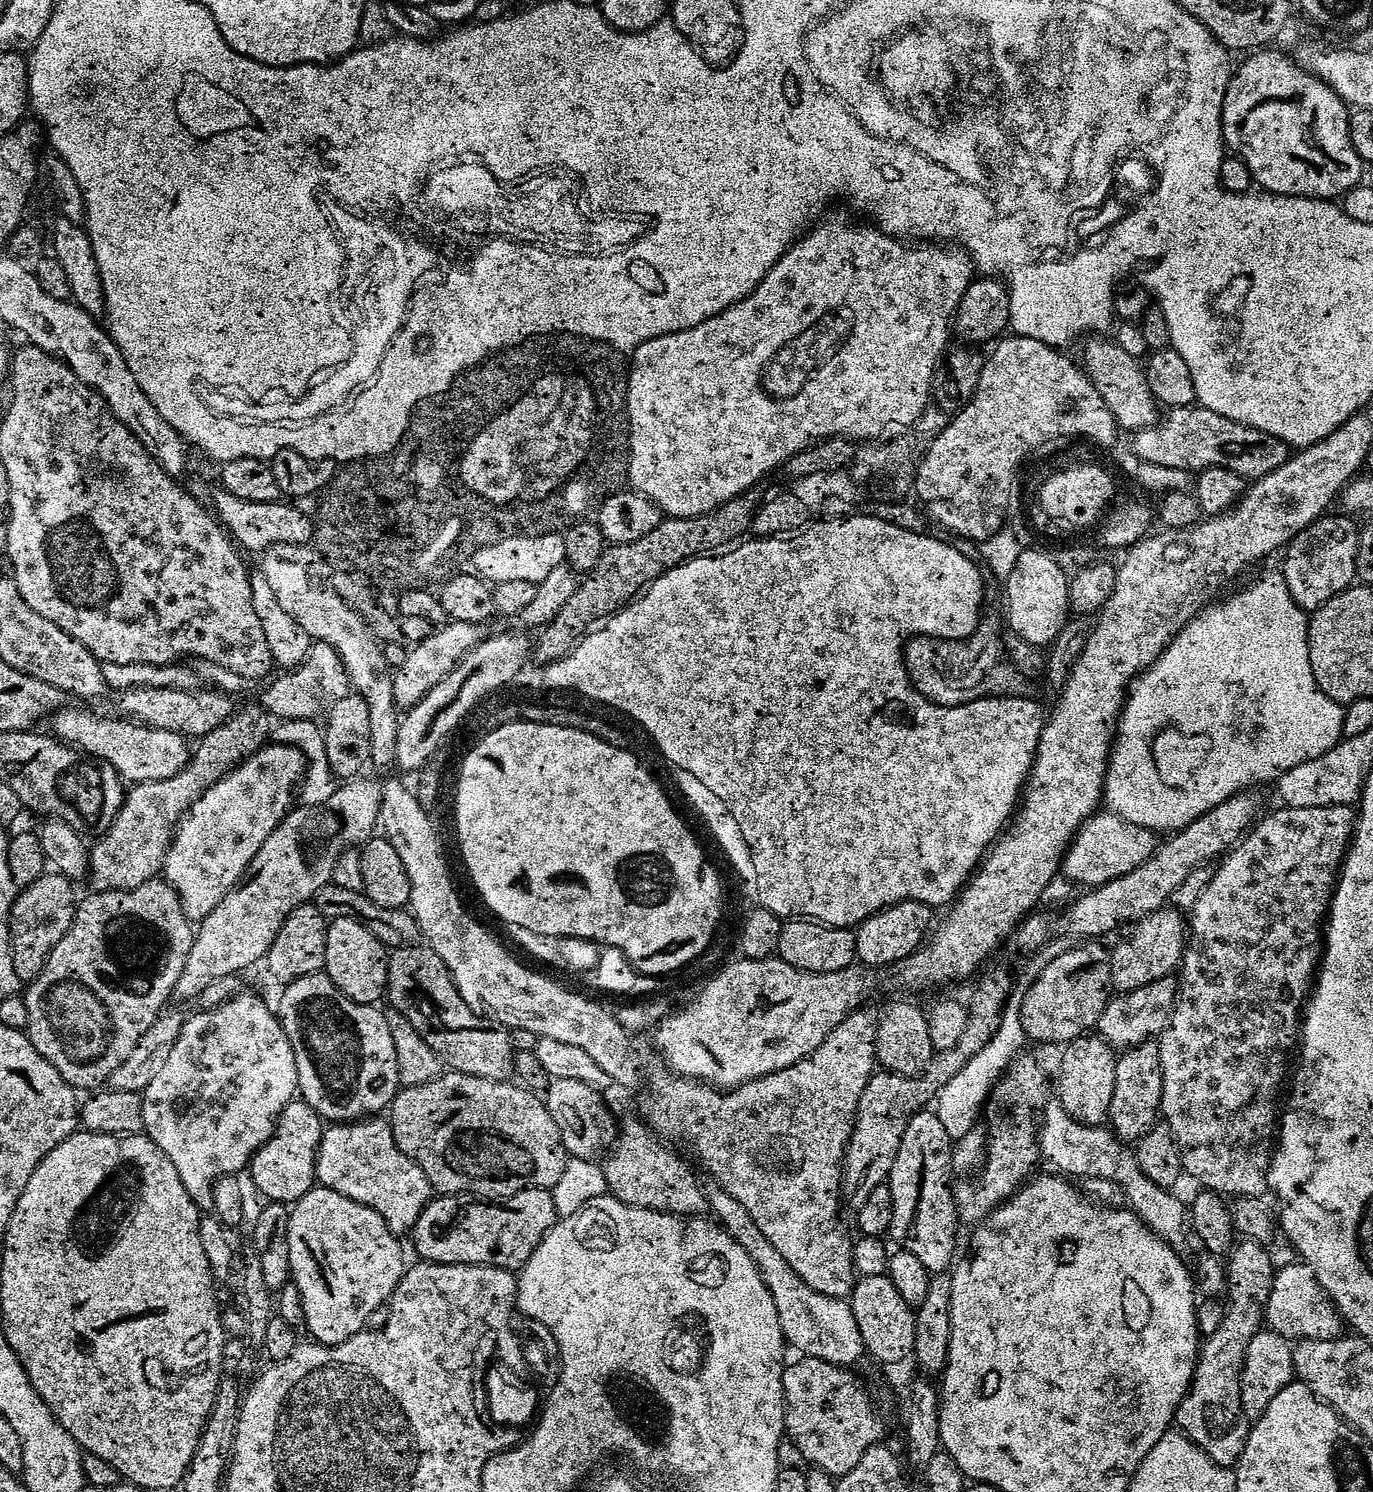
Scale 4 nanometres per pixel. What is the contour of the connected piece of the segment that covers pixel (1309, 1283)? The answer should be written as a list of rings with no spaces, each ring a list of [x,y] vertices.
[[[1295,1263],[1281,1269],[1279,1267],[1273,1275],[1271,1292],[1262,1313],[1265,1325],[1289,1340],[1331,1340],[1339,1333],[1340,1320],[1337,1311],[1326,1299],[1323,1288],[1316,1282],[1316,1277],[1310,1272],[1306,1273],[1301,1263]]]

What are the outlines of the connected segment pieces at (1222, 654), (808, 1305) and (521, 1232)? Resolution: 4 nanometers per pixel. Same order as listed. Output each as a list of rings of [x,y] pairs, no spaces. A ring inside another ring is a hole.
[[[1268,576],[1265,580],[1242,589],[1237,596],[1230,597],[1224,608],[1211,608],[1193,616],[1182,631],[1168,641],[1168,647],[1161,656],[1132,681],[1126,693],[1124,707],[1120,709],[1118,731],[1114,736],[1112,751],[1108,754],[1103,803],[1128,823],[1135,824],[1137,828],[1148,828],[1157,834],[1171,834],[1186,827],[1191,820],[1210,811],[1224,800],[1238,792],[1251,789],[1251,784],[1256,784],[1259,780],[1275,781],[1286,770],[1310,758],[1318,758],[1342,739],[1345,709],[1326,698],[1326,694],[1322,694],[1322,690],[1314,682],[1308,653],[1308,616],[1303,608],[1296,605],[1283,579],[1276,577],[1275,580],[1274,577]]]
[[[712,1186],[712,1189],[710,1187],[707,1189],[706,1195],[711,1215],[723,1225],[738,1242],[738,1246],[742,1246],[746,1254],[750,1254],[750,1258],[756,1263],[756,1269],[760,1271],[766,1290],[770,1290],[770,1298],[774,1298],[774,1310],[778,1314],[778,1322],[785,1341],[791,1347],[793,1344],[798,1350],[797,1353],[822,1358],[831,1364],[852,1366],[859,1356],[863,1357],[864,1343],[862,1334],[858,1334],[858,1322],[854,1322],[851,1303],[847,1299],[827,1296],[806,1286],[806,1282],[802,1282],[802,1278],[794,1274],[790,1262],[786,1262],[786,1258],[782,1258],[782,1254],[778,1254],[778,1250],[770,1246],[762,1230],[758,1230],[754,1218],[746,1214],[746,1206],[742,1206],[742,1202],[738,1202],[736,1198],[730,1198],[726,1190]]]
[[[524,1188],[513,1196],[503,1197],[495,1202],[459,1204],[456,1200],[459,1199],[455,1195],[444,1194],[439,1198],[429,1199],[420,1212],[418,1222],[412,1227],[410,1239],[421,1261],[429,1264],[489,1264],[491,1268],[519,1270],[558,1219],[554,1198],[547,1188]]]

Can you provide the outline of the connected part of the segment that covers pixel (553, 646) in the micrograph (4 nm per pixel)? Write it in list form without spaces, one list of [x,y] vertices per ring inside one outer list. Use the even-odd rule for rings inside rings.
[[[748,494],[735,496],[733,500],[727,500],[722,506],[715,508],[713,512],[707,512],[701,516],[690,518],[673,516],[661,519],[660,524],[654,526],[654,530],[650,530],[650,534],[642,534],[642,538],[634,538],[634,542],[605,547],[598,562],[577,583],[576,589],[567,599],[566,604],[558,610],[548,624],[539,629],[540,637],[534,640],[534,660],[537,660],[537,665],[543,666],[555,660],[561,660],[566,654],[570,654],[572,648],[578,646],[578,642],[582,642],[582,638],[597,627],[598,622],[619,612],[621,608],[631,605],[649,584],[652,584],[662,574],[669,572],[674,566],[693,560],[696,556],[719,553],[735,545],[745,535],[743,532],[747,533],[751,529],[752,518],[758,511],[757,501],[752,501],[750,497],[751,495]]]

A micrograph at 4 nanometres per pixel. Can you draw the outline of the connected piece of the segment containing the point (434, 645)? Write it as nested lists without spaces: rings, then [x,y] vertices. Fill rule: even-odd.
[[[449,621],[433,630],[425,640],[413,643],[408,648],[406,662],[402,662],[402,666],[395,669],[392,678],[392,697],[397,709],[407,710],[415,706],[483,637],[484,630],[481,625]]]

